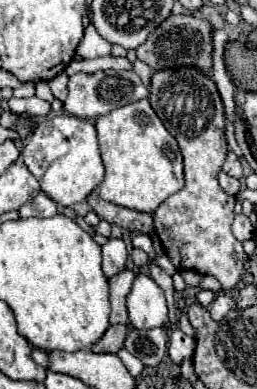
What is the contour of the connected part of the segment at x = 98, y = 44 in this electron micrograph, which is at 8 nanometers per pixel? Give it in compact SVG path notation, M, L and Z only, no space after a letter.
M90 21L90 25L86 27L86 33L84 33L84 39L80 41L80 45L76 49L76 55L82 59L96 59L96 57L110 55L110 49L112 49L112 45L98 35L98 31L94 29L94 25Z

